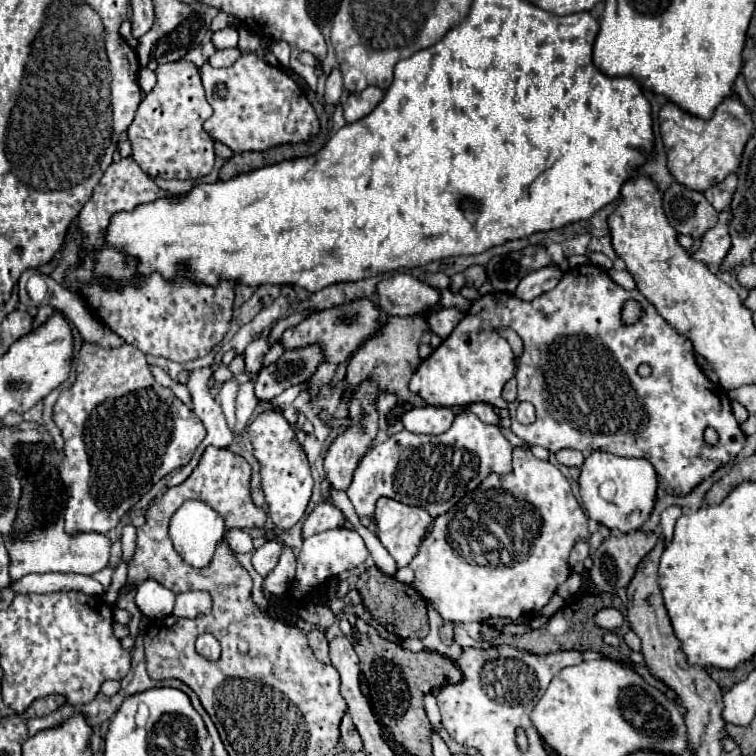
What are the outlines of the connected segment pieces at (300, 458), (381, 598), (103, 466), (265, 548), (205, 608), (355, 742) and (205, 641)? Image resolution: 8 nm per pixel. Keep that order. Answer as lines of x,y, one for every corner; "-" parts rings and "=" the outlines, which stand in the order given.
274,409
260,413
248,425
248,437
254,445
254,457
260,461
262,491
264,491
266,503
270,507
268,515
278,529
288,531
294,523
298,523
304,517
308,501
310,501
312,477
310,477
308,459
294,437
294,429
288,425
288,421
282,417
282,413
274,411
=
370,567
358,577
356,589
362,595
362,601
364,601
366,609
370,611
370,615
380,625
384,625
390,633
394,633
402,639
424,639
428,635
430,627
428,627
426,601
420,597
420,607
418,607
418,603
416,603
418,597
414,597
414,595
408,597
408,585
404,585
398,579
382,573
378,567
=
82,341
74,365
76,379
52,409
64,439
62,451
52,451
52,457
68,487
66,531
108,533
154,483
192,459
206,429
190,407
156,383
144,353
128,343
104,349
=
268,541
264,543
260,549
254,551
252,555
252,567
258,571
258,575
266,577
278,563
278,557
280,557
280,541
=
188,591
176,595
176,605
172,615
174,617
198,617
208,613
212,607
210,595
204,591
=
348,713
344,715
344,719
342,719
342,723
340,723
340,741
342,741
352,753
362,751
362,739
360,739
360,735
358,735
354,723
352,723
352,717
350,717
=
202,633
202,635
198,635
198,639
196,639
196,651
198,651
202,657
206,657
208,661
216,661
216,659
220,657
220,643
216,641
214,635

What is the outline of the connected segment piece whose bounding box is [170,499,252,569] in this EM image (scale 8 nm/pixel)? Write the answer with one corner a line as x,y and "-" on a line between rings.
198,499
184,501
182,507
174,513
174,517
170,521
170,539
172,539
172,545
178,551
178,555
184,559
184,563
188,563
190,567
196,567
196,569
204,569
212,563
214,551
220,541
226,541
234,553
252,551
252,539
246,531
228,529
222,515

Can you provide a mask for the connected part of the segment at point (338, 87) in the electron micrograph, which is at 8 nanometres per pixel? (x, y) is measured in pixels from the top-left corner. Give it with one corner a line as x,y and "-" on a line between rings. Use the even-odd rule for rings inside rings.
334,67
326,79
326,103
330,105
336,105
338,99
342,95
342,73
338,67

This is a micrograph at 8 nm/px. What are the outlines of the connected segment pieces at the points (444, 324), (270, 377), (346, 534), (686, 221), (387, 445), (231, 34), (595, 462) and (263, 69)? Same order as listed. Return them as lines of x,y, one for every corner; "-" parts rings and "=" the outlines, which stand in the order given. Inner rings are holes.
442,309
436,315
430,315
426,323
428,323
428,331
446,339
452,333
452,329
460,323
460,319
462,319
462,313
458,309
=
310,345
310,349
286,351
274,365
260,371
254,385
256,397
262,401
270,401
284,389
300,385
302,381
306,381
306,377
310,377
310,373
314,373
318,361
322,361
322,355
316,345
=
330,529
330,531
322,531
316,533
314,537
304,539
302,551
298,555
298,565
296,565
296,579
292,585
292,597
296,601
304,601
316,587
324,585
328,579
338,577
340,573
354,569
358,565
362,565
368,557
368,549
362,541
362,537
354,531
354,529
=
672,183
664,193
664,211
670,225
694,239
700,239
718,221
718,213
704,199
702,193
690,191
680,183
=
474,413
456,415
452,427
442,435
416,435
400,431
388,441
370,449
354,471
354,479
346,489
358,517
372,517
378,497
390,497
406,505
426,509
438,517
452,509
464,495
474,491
490,473
512,471
512,445
498,427
482,423
=
226,27
220,29
212,35
212,43
216,49
230,49
230,47
238,47
238,31
236,27
=
594,451
586,457
580,467
580,497
588,511
588,517
600,525
606,525
612,531
628,533
640,529
642,523
648,521
654,497
656,497
656,471
646,459
628,459
616,457
610,453
=
242,53
228,69
214,69
204,63
200,67
200,79
206,89
206,99
214,109
212,117
204,123
204,131
234,153
268,151
286,143
306,143
320,131
318,117
300,85
256,53

